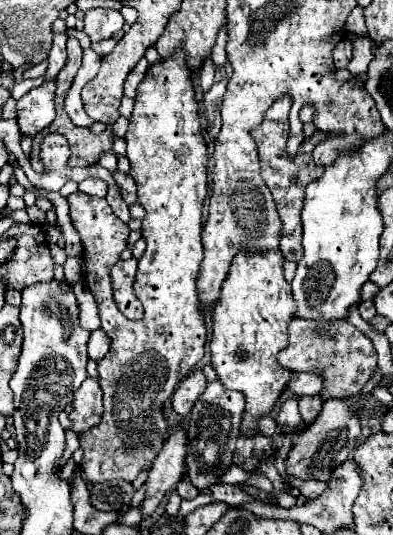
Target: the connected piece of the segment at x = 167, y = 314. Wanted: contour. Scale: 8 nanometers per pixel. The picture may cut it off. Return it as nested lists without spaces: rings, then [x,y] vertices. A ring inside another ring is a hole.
[[[180,45],[174,49],[172,55],[168,57],[162,57],[160,63],[156,65],[150,65],[148,67],[148,73],[144,77],[144,81],[140,81],[140,89],[134,97],[136,105],[134,105],[134,111],[132,111],[132,117],[130,117],[130,125],[128,125],[128,131],[126,131],[126,143],[128,143],[128,159],[132,163],[132,169],[130,169],[130,177],[136,181],[138,185],[138,203],[146,209],[146,217],[142,221],[142,237],[146,239],[146,251],[142,255],[142,259],[138,261],[138,273],[136,273],[136,279],[134,279],[134,293],[138,297],[138,301],[142,303],[144,307],[144,317],[140,321],[130,321],[128,317],[124,317],[120,313],[120,309],[116,307],[116,302],[113,298],[113,289],[111,286],[110,269],[115,264],[115,260],[120,259],[125,242],[127,242],[130,231],[128,226],[122,222],[118,217],[114,217],[114,211],[112,207],[108,205],[106,197],[108,192],[107,183],[101,179],[90,177],[84,179],[78,187],[80,191],[78,193],[72,193],[68,195],[68,203],[70,203],[70,217],[72,217],[72,223],[76,227],[76,231],[80,233],[80,239],[82,239],[82,245],[84,245],[84,265],[85,275],[84,284],[88,285],[88,289],[92,291],[92,295],[96,297],[96,303],[98,303],[98,309],[100,309],[100,319],[102,319],[102,329],[108,333],[108,337],[112,339],[112,345],[110,345],[110,353],[98,361],[98,381],[100,381],[100,387],[104,391],[104,415],[102,415],[102,421],[100,425],[88,429],[88,433],[82,433],[80,435],[80,445],[84,449],[84,457],[82,457],[82,471],[92,471],[92,483],[98,483],[98,481],[110,481],[110,479],[124,479],[124,481],[134,481],[136,475],[144,469],[144,467],[150,467],[154,457],[158,455],[164,439],[166,439],[166,431],[168,431],[168,425],[166,425],[166,419],[162,415],[162,405],[166,399],[170,399],[170,395],[174,393],[176,385],[192,371],[192,367],[204,357],[204,347],[206,347],[206,325],[204,325],[204,317],[202,317],[202,307],[200,307],[200,299],[198,299],[198,287],[196,287],[196,279],[198,279],[198,269],[200,269],[200,263],[202,263],[202,255],[204,255],[204,247],[202,247],[202,205],[204,205],[204,199],[206,199],[206,193],[208,193],[208,145],[204,141],[204,135],[202,135],[202,127],[200,127],[200,117],[198,117],[198,101],[196,101],[196,93],[194,93],[194,83],[192,83],[192,77],[190,77],[190,69],[188,69],[188,61],[186,61],[186,53],[184,49],[180,49]]]

